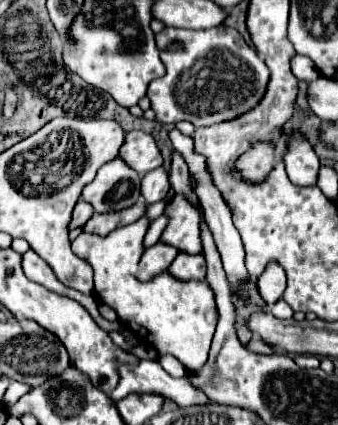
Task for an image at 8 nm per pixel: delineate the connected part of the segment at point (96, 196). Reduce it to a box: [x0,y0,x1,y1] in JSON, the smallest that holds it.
[81,157,141,213]

